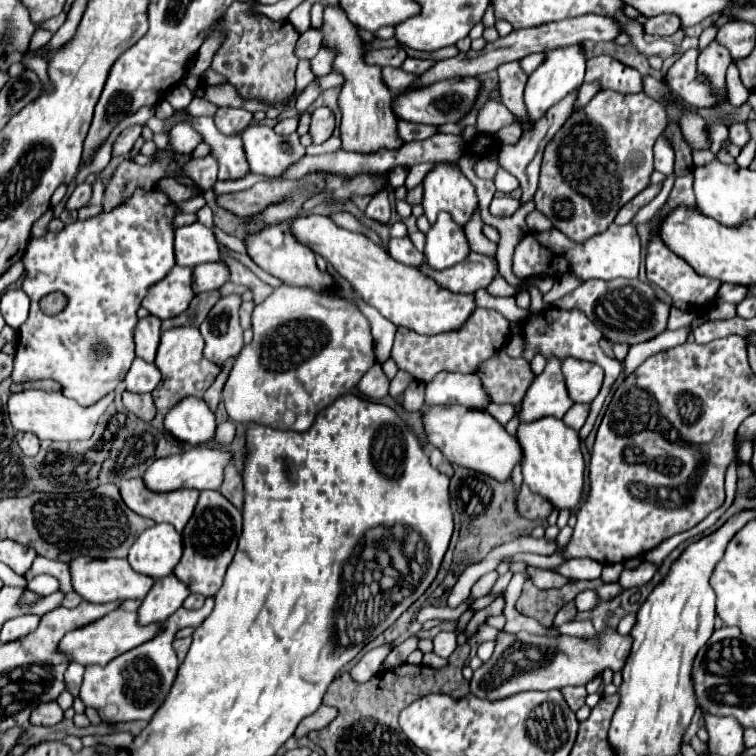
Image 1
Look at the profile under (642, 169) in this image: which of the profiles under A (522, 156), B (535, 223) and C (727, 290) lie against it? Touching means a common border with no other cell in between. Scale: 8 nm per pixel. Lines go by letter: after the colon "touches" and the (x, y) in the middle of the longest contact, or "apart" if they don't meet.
A: touches (543, 152)
B: touches (545, 215)
C: apart

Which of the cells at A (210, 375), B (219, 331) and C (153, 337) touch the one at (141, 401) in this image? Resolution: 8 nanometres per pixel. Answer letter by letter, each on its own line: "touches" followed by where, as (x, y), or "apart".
A: touches (153, 402)
B: apart
C: apart

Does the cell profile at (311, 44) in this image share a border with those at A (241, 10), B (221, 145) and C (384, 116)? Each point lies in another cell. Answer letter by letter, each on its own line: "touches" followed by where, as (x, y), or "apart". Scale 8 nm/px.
A: touches (295, 46)
B: apart
C: touches (322, 36)

